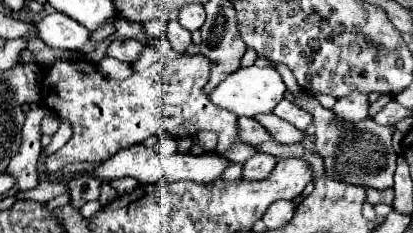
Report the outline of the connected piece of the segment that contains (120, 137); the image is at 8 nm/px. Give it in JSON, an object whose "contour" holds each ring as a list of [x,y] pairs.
{"contour":[[[150,45],[132,63],[132,77],[124,81],[106,79],[90,61],[58,61],[44,73],[42,101],[66,119],[74,133],[62,149],[46,159],[48,173],[56,173],[64,165],[78,161],[106,161],[158,131],[168,131],[172,137],[194,137],[198,131],[214,131],[218,135],[216,153],[226,153],[240,141],[236,131],[238,117],[216,107],[204,91],[210,81],[210,67],[204,55],[168,61]]]}

